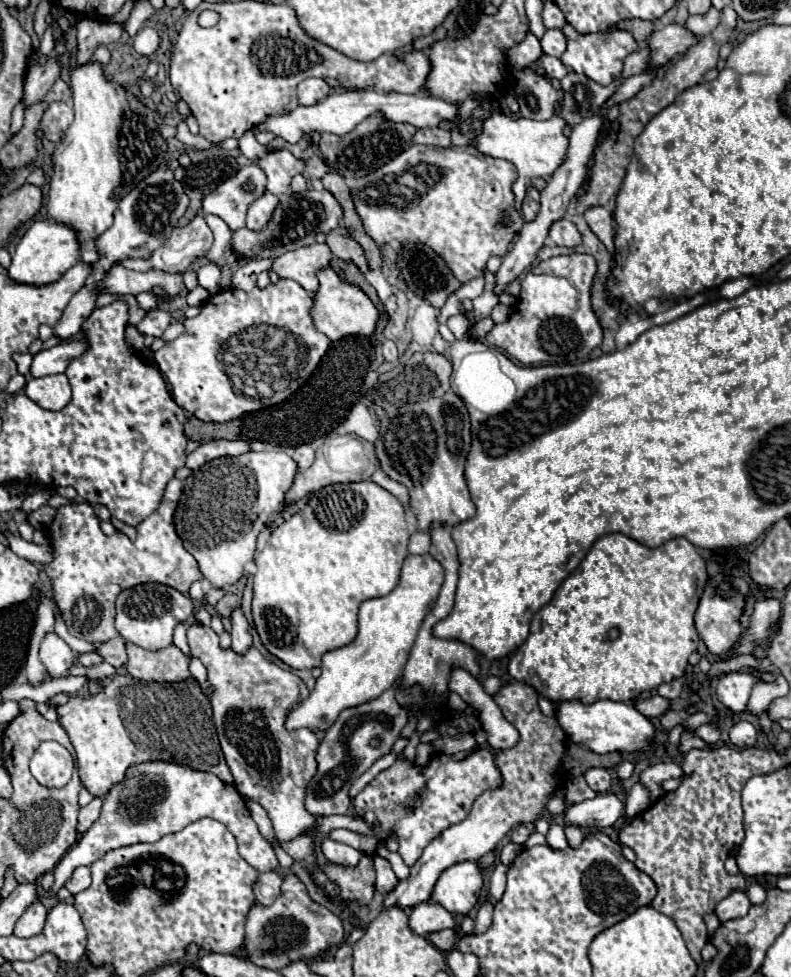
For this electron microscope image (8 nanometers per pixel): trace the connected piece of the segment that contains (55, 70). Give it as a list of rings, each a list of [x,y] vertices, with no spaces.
[[[48,58],[44,66],[38,64],[28,70],[26,84],[24,84],[24,98],[22,98],[26,106],[40,102],[40,98],[44,98],[44,94],[52,88],[56,78],[60,78],[62,68],[64,64],[58,58]]]

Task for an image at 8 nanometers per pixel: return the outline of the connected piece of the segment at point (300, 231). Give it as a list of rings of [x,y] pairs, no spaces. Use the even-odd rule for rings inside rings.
[[[306,190],[298,194],[286,194],[284,200],[274,210],[274,216],[270,224],[262,232],[252,232],[248,228],[240,228],[232,234],[232,246],[240,256],[246,258],[276,258],[288,250],[296,250],[302,246],[310,246],[316,242],[318,234],[326,234],[328,230],[334,230],[342,218],[340,204],[328,190]]]

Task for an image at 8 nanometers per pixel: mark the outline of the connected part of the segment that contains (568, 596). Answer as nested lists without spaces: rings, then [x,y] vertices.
[[[606,534],[602,538],[598,538],[594,542],[594,546],[590,548],[590,552],[586,554],[586,558],[582,560],[582,564],[560,584],[560,588],[556,590],[554,598],[534,614],[532,624],[530,624],[530,636],[528,640],[514,652],[514,656],[510,658],[508,670],[510,676],[516,678],[518,682],[524,682],[532,688],[536,688],[538,694],[546,696],[548,700],[554,702],[568,702],[568,700],[580,700],[582,704],[592,704],[596,700],[616,700],[616,702],[630,702],[632,698],[640,696],[644,690],[656,690],[660,684],[670,682],[674,678],[684,676],[686,666],[688,666],[688,656],[698,648],[700,636],[694,628],[694,612],[698,608],[698,600],[702,596],[704,586],[706,586],[708,574],[706,574],[706,564],[702,560],[698,549],[694,544],[690,544],[686,538],[674,538],[670,542],[666,542],[660,548],[646,548],[640,542],[624,536],[624,534]]]

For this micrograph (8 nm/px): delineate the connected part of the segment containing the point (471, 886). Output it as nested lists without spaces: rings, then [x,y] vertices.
[[[460,862],[440,874],[428,902],[444,906],[454,916],[466,916],[478,904],[482,886],[484,878],[478,864]]]

